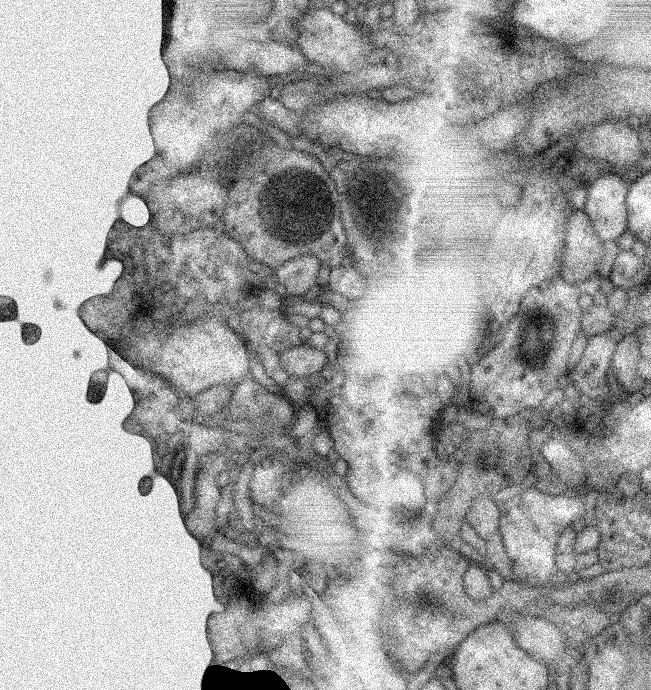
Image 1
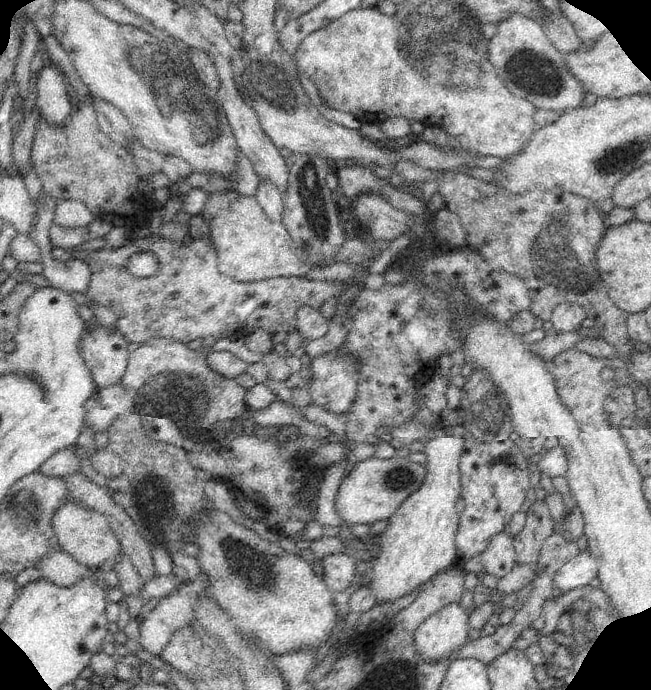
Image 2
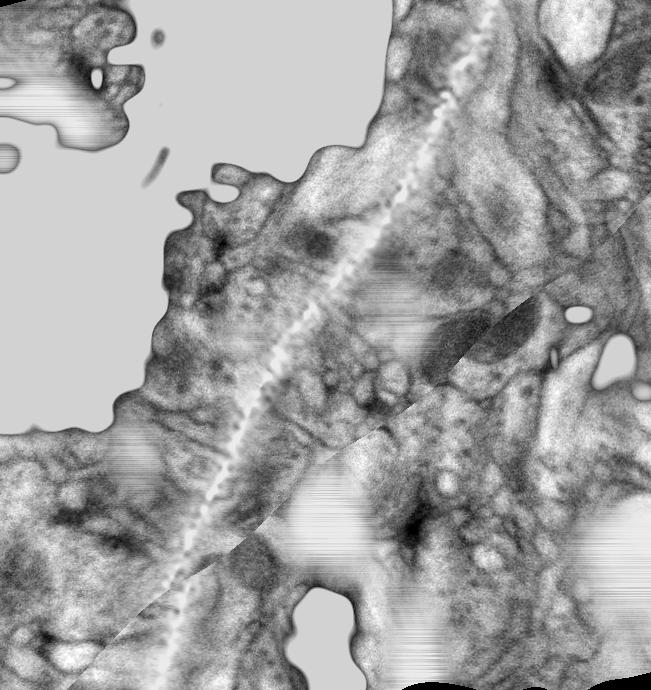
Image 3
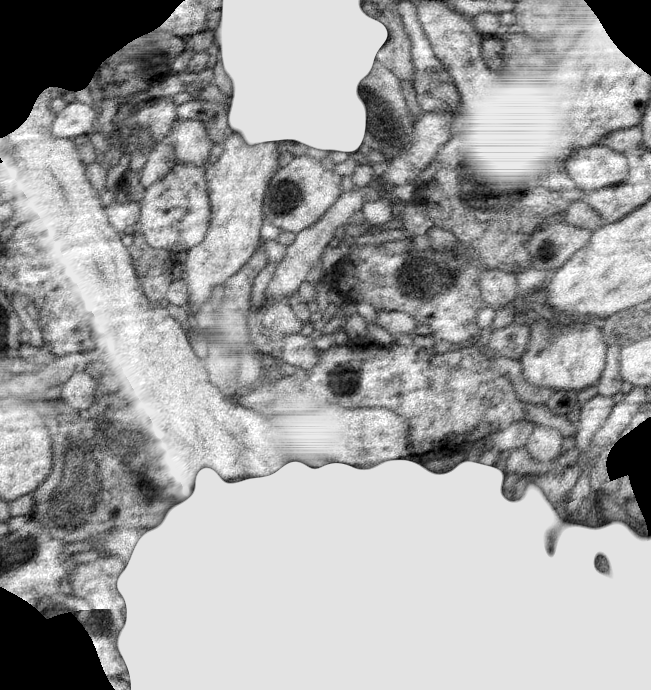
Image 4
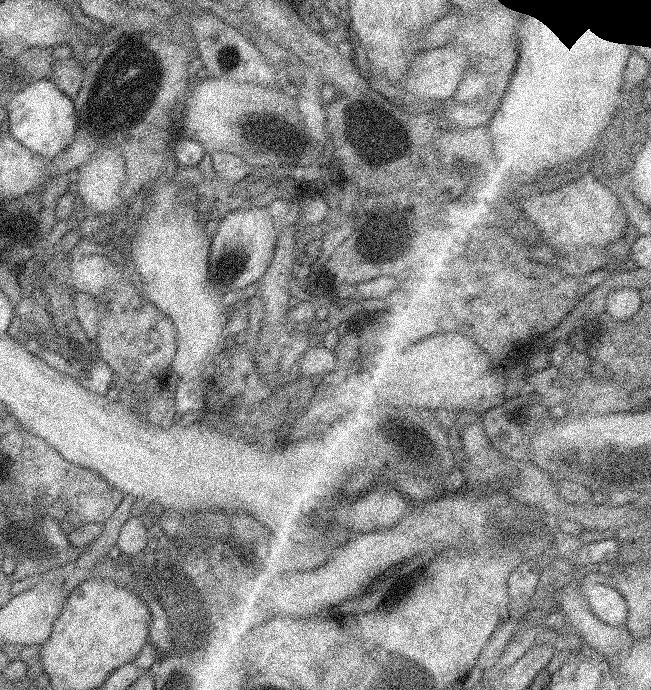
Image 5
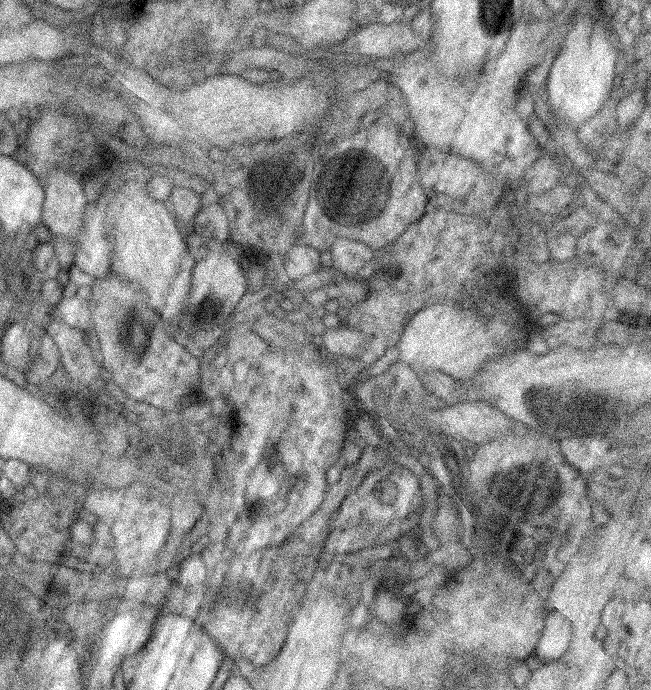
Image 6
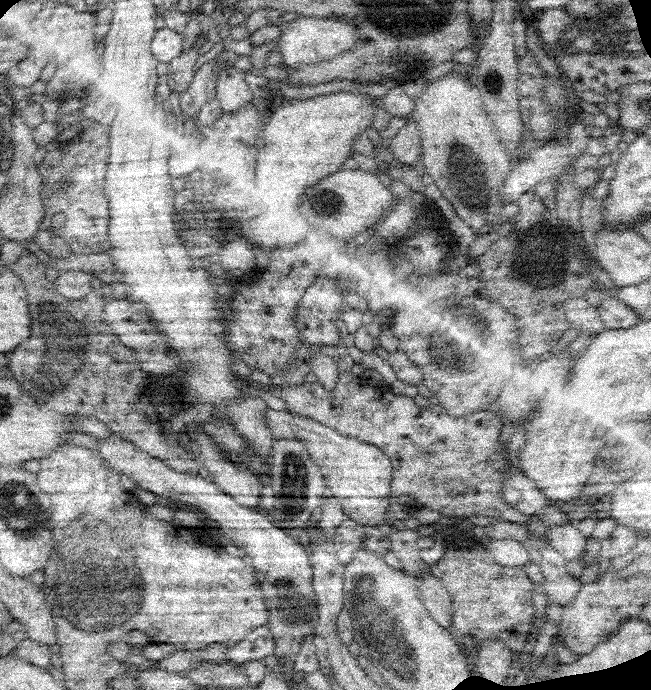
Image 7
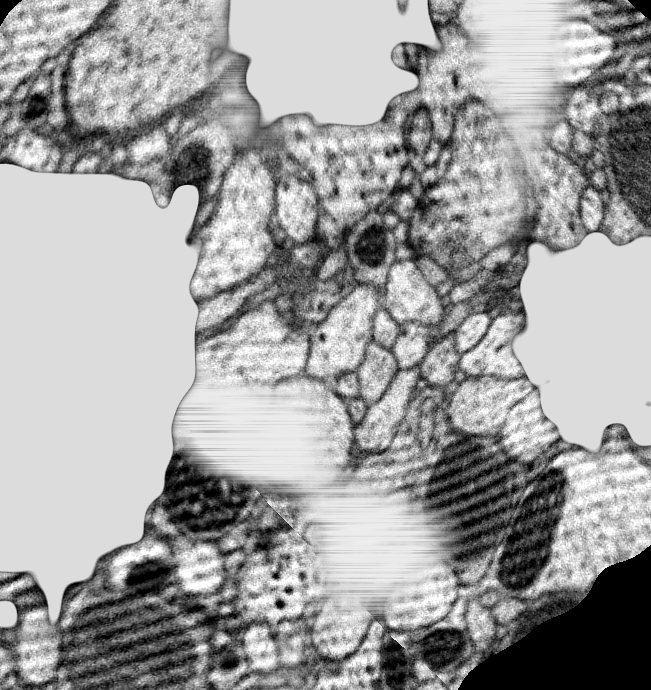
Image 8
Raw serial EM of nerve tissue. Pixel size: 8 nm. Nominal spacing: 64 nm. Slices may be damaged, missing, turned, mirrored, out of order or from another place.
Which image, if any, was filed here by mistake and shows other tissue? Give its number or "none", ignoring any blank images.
8

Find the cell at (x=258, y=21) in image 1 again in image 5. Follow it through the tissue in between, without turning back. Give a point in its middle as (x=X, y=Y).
(x=488, y=32)

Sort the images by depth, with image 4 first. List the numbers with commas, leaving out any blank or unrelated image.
4, 5, 7, 2, 3, 6, 1

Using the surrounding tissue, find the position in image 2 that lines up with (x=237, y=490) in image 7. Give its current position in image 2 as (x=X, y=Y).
(x=358, y=174)

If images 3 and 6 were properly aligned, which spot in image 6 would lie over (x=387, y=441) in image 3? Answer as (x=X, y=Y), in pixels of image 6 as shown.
(x=429, y=315)

